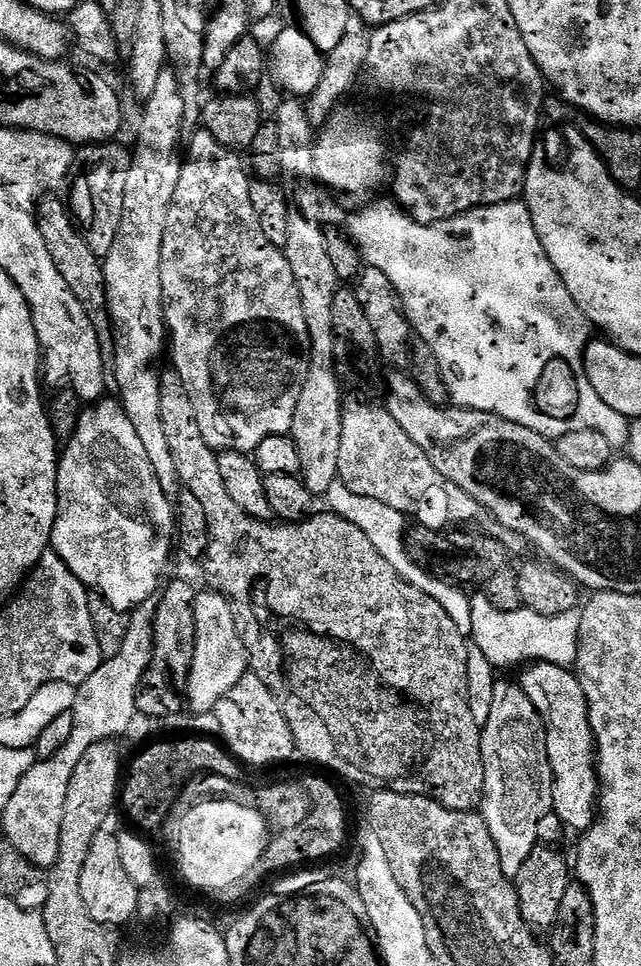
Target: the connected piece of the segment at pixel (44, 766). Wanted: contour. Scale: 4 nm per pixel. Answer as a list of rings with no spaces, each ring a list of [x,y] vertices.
[[[88,728],[88,732],[69,731],[66,736],[68,741],[49,760],[44,760],[41,764],[40,761],[33,763],[32,767],[24,773],[20,788],[14,794],[12,803],[7,805],[6,812],[16,823],[16,829],[10,832],[11,839],[23,845],[28,858],[36,861],[37,864],[52,866],[59,858],[60,842],[65,831],[64,803],[68,798],[70,800],[73,780],[91,748],[88,744],[88,736],[92,736],[92,728]]]

